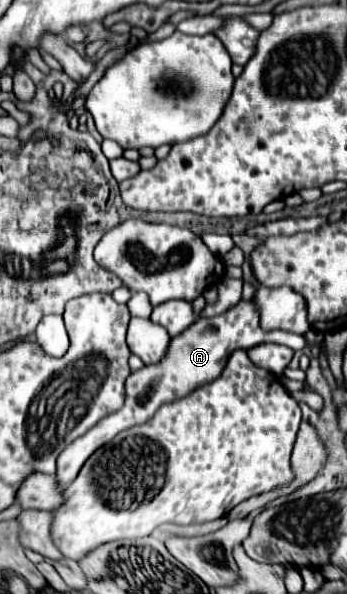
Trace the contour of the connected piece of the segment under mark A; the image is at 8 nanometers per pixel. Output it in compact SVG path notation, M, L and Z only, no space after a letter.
M242 300L236 306L232 306L230 310L226 310L224 314L214 316L214 318L198 318L188 330L184 330L180 336L170 340L170 348L168 348L168 354L164 356L164 362L144 366L142 370L136 370L128 376L124 406L120 410L104 416L92 430L88 430L84 436L80 436L76 442L72 442L58 456L56 478L58 478L60 486L66 488L78 476L80 468L92 456L92 452L98 450L100 446L104 446L106 442L110 442L118 432L148 422L162 404L182 398L188 392L192 392L194 388L198 388L200 384L212 382L216 376L220 376L232 350L238 350L238 348L248 350L262 342L284 344L292 350L302 350L306 346L304 336L298 336L298 334L292 334L286 330L264 330L260 326L260 312L258 312L258 304L254 300Z

